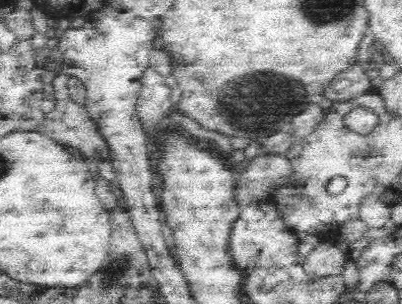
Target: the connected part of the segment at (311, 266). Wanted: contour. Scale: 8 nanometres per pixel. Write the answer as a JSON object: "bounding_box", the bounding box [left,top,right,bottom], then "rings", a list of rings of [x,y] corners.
{"bounding_box":[302,241,349,280],"rings":[[[333,241],[320,242],[305,257],[302,263],[305,272],[314,280],[330,275],[340,275],[349,256],[346,252],[342,252],[338,246],[340,246],[340,243]]]}

